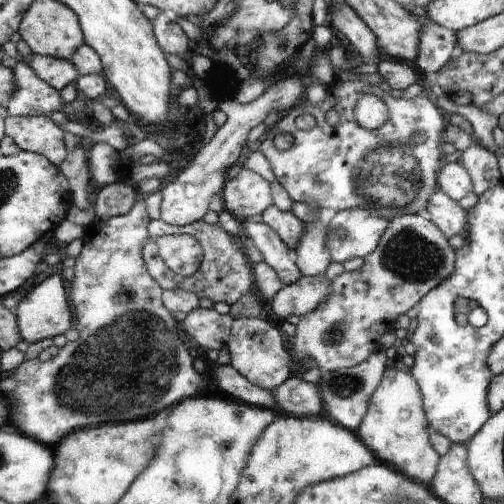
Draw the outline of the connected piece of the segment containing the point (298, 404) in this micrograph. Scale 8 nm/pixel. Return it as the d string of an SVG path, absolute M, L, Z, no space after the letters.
M300 375L288 378L278 388L272 390L272 396L279 406L279 411L290 417L318 416L326 406L319 387L304 381Z

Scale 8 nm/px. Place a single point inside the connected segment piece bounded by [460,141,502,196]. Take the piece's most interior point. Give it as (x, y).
(481, 164)

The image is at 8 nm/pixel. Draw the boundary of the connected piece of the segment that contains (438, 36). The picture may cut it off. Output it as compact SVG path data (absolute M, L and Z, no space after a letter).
M437 24L422 26L422 30L420 30L419 58L416 60L416 66L420 68L421 75L436 76L442 66L448 64L452 56L455 55L457 45L458 37L456 32Z

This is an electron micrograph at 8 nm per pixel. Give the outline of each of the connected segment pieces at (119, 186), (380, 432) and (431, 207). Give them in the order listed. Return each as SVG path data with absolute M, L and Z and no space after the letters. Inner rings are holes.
M112 182L102 187L95 204L96 221L106 221L128 214L136 204L134 186L126 182Z
M400 358L387 361L388 374L383 374L376 388L376 402L372 402L372 410L368 410L368 418L364 418L364 426L359 426L358 434L376 460L396 468L414 482L430 484L442 457L431 443L432 430L423 408L422 391L412 376L411 368Z
M440 191L432 194L432 198L428 202L424 214L428 219L431 219L448 238L452 238L452 236L456 236L456 234L465 235L467 228L467 211L462 209L455 200L452 200L452 198L444 194L444 192Z

